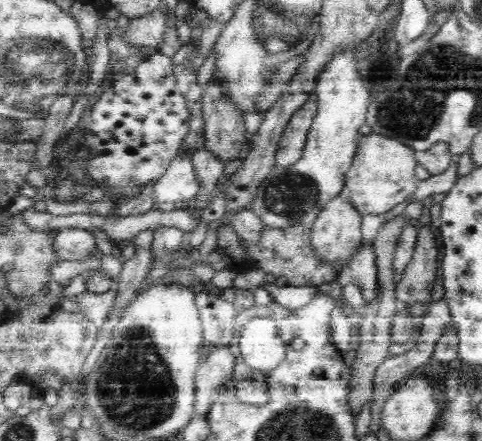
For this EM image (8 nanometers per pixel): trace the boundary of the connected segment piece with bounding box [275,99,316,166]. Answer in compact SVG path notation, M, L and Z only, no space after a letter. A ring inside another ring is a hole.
M314 99L306 101L294 114L286 125L282 134L278 152L276 152L276 166L290 166L302 158L304 146L310 132L311 122L316 114Z

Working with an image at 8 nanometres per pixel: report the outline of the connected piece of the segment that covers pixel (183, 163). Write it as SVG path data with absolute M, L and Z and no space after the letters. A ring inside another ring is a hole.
M176 156L160 180L154 184L154 203L192 202L200 193L201 183L196 177L191 158Z

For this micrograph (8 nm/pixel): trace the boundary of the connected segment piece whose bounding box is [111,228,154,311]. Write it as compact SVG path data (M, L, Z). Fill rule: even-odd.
M150 228L140 230L136 236L132 237L135 254L123 262L118 284L115 285L118 293L111 308L112 311L126 306L126 303L131 301L131 296L140 288L142 281L153 268L150 250L153 243L153 232L154 230Z

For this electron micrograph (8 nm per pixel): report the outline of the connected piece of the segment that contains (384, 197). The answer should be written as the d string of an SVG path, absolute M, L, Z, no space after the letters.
M375 133L361 136L358 144L358 154L345 176L345 186L351 203L362 217L386 213L416 192L421 181L415 176L417 160L412 148Z

